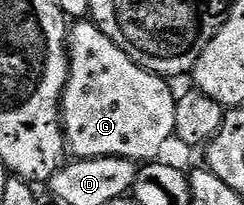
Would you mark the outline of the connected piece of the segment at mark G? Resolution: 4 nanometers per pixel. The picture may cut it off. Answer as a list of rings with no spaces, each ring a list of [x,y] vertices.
[[[73,23],[68,33],[68,81],[64,83],[64,95],[60,97],[60,119],[67,151],[82,160],[113,156],[137,162],[155,161],[164,143],[176,135],[174,114],[178,96],[172,93],[168,84],[171,83],[165,77],[147,72],[118,50],[96,24]]]

